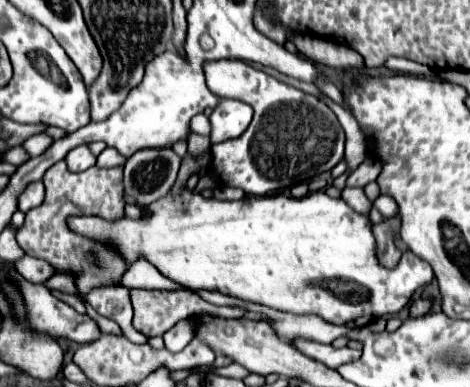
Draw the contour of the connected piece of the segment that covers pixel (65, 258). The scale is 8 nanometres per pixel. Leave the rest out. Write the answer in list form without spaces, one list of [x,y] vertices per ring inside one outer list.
[[[64,160],[54,164],[44,173],[44,179],[42,179],[46,187],[44,203],[28,211],[23,226],[16,229],[16,241],[26,255],[46,259],[60,273],[76,271],[80,275],[76,283],[82,295],[86,295],[92,287],[98,287],[98,285],[116,285],[120,275],[124,275],[126,271],[124,259],[120,259],[120,255],[116,255],[112,247],[86,241],[84,237],[72,233],[66,225],[66,217],[70,215],[98,215],[108,221],[124,217],[126,201],[124,201],[123,167],[121,167],[121,177],[117,177],[115,173],[113,176],[111,171],[110,173],[107,171],[107,174],[104,171],[105,169],[100,167],[90,167],[82,173],[72,173],[68,171]]]

